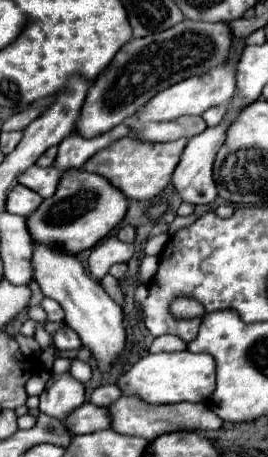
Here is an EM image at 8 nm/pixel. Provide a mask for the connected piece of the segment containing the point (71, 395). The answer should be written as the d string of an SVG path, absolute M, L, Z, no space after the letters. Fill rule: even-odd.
M71 374L57 376L41 394L39 410L53 418L67 418L75 408L85 402L85 386L71 378Z

